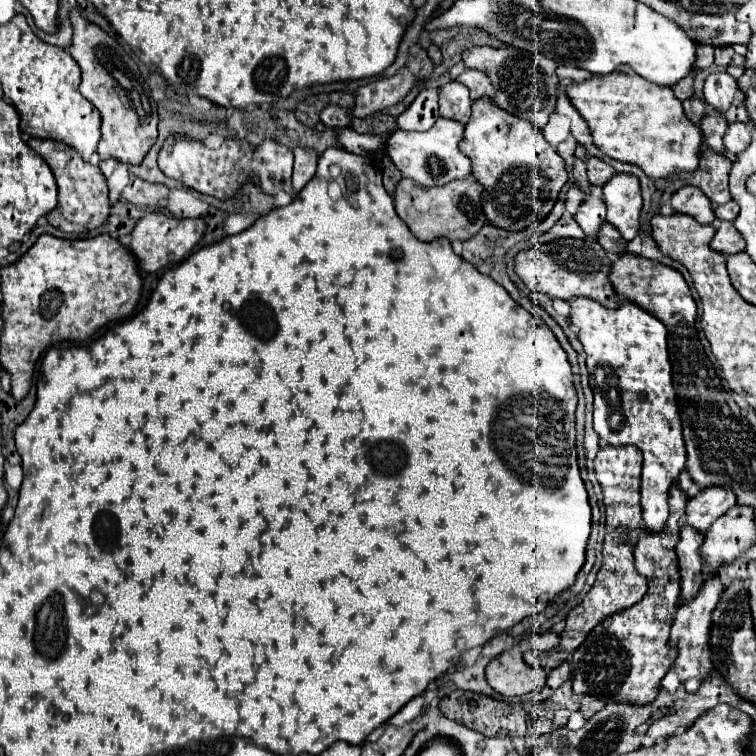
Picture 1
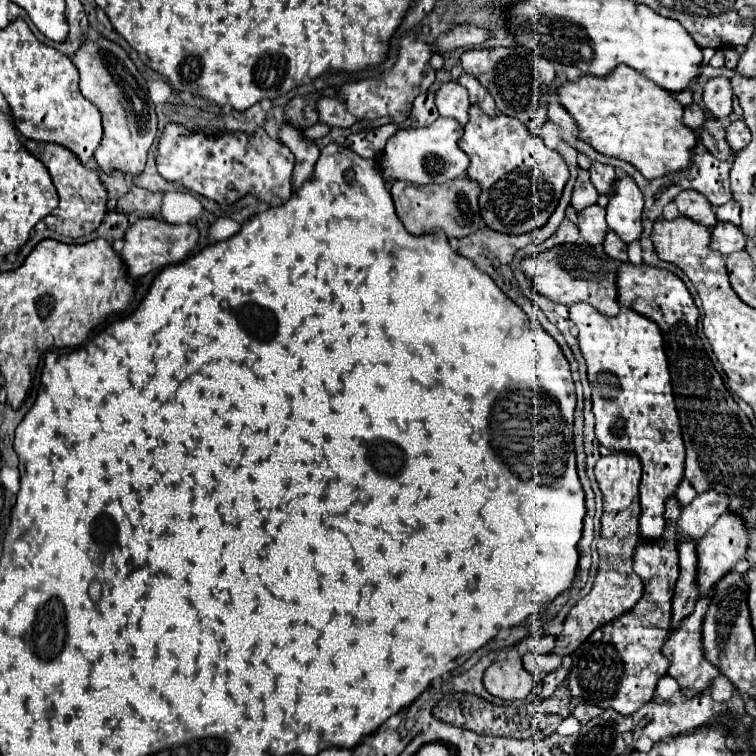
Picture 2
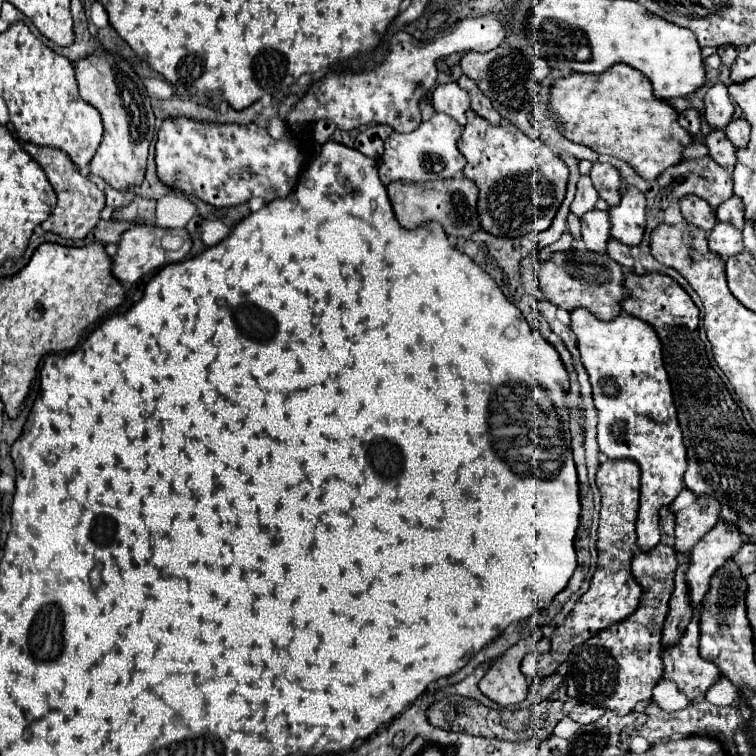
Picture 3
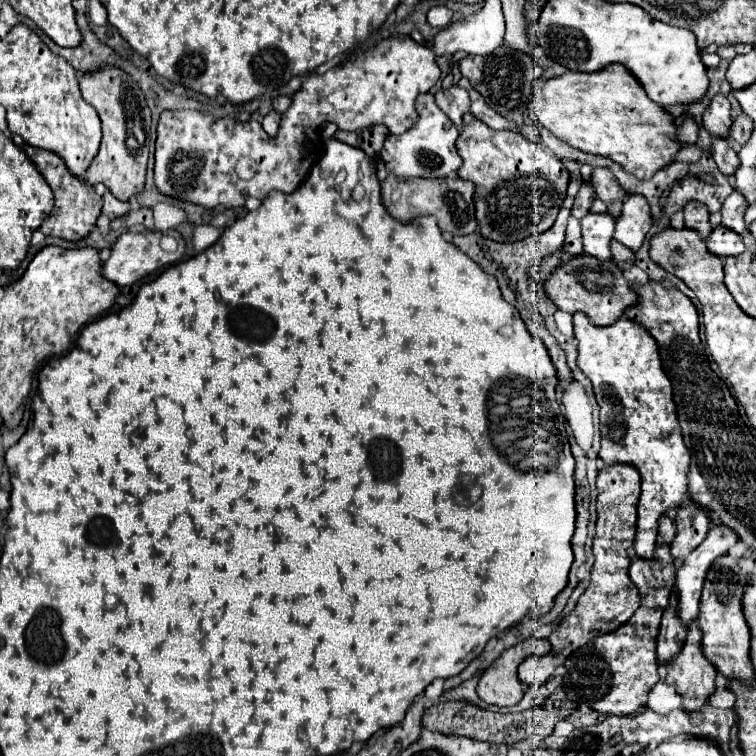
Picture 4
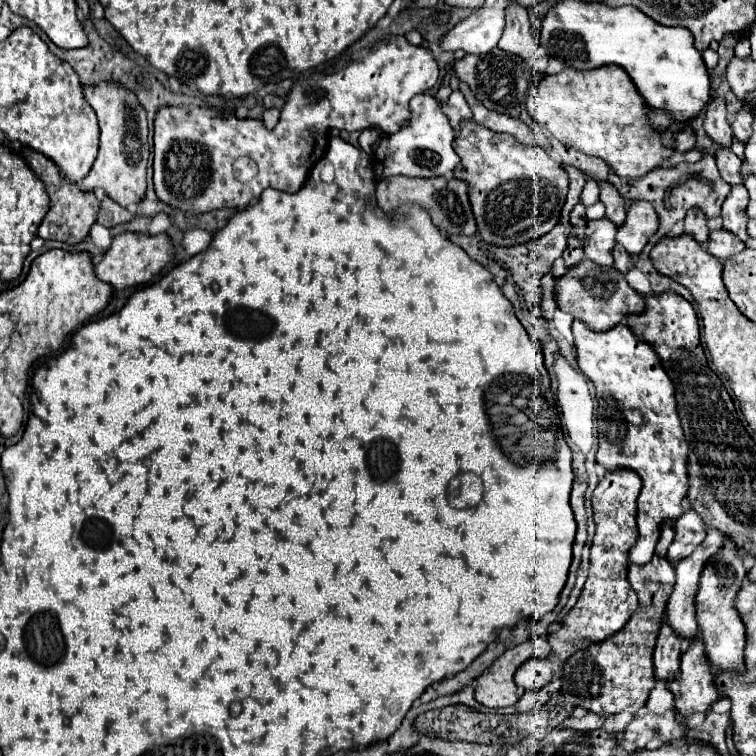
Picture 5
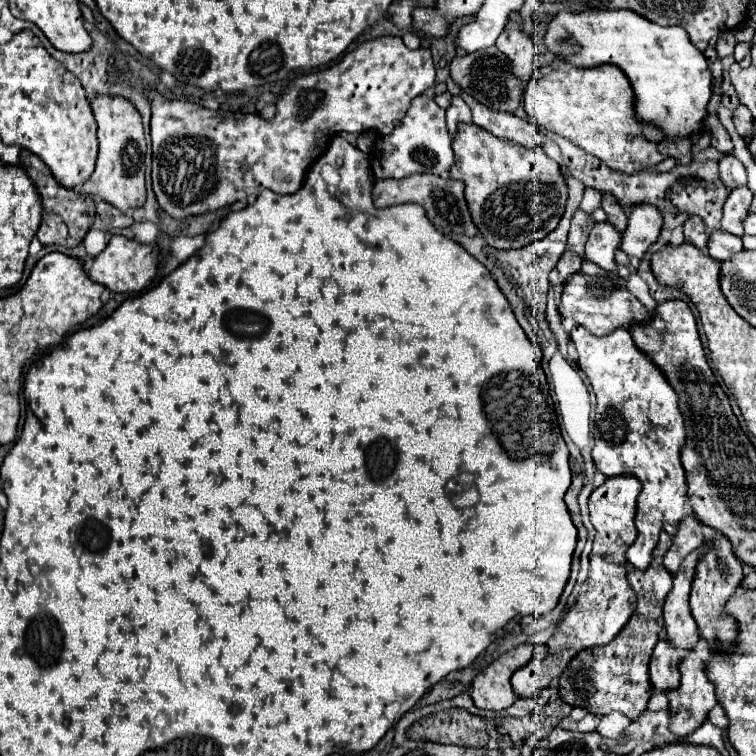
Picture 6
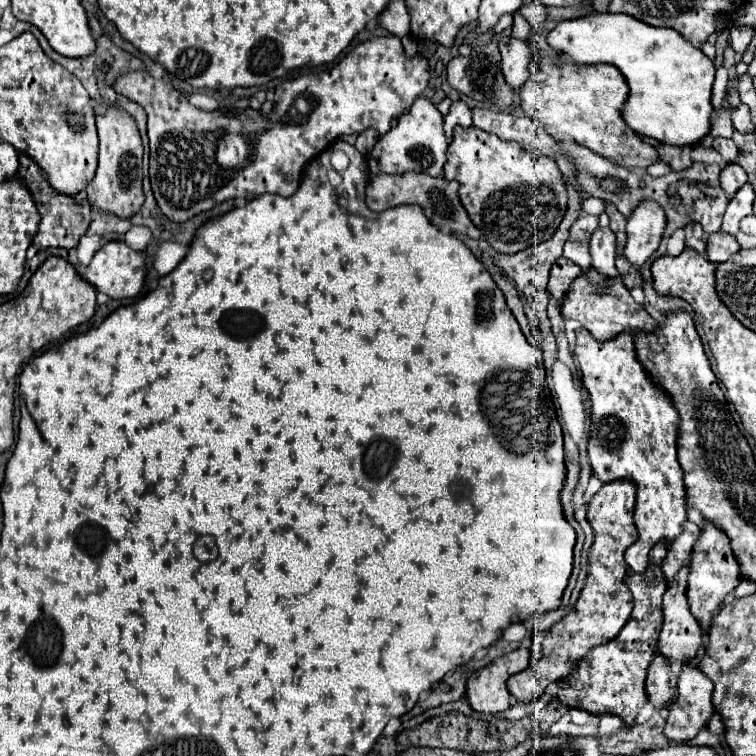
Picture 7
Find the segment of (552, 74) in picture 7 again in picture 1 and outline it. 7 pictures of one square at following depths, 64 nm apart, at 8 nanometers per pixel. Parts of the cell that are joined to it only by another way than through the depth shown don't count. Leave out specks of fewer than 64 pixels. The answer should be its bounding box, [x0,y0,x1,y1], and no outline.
[566,66,704,180]

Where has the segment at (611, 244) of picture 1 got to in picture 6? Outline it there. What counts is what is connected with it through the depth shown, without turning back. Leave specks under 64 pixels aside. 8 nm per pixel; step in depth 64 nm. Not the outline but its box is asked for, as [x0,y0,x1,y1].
[616,250,630,278]

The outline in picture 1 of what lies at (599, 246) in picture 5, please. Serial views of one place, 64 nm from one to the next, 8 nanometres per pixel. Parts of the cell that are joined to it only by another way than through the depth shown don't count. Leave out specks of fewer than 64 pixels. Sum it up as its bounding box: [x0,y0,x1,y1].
[574,196,606,236]

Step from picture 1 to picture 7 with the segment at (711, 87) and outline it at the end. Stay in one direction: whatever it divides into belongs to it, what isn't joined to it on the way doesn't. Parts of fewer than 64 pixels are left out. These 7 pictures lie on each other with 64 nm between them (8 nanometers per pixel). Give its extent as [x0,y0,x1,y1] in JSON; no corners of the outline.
[712,136,738,162]

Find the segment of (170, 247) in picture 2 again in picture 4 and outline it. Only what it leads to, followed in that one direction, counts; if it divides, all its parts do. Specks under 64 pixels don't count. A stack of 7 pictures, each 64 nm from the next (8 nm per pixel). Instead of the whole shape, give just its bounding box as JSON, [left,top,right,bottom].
[102,230,186,286]

